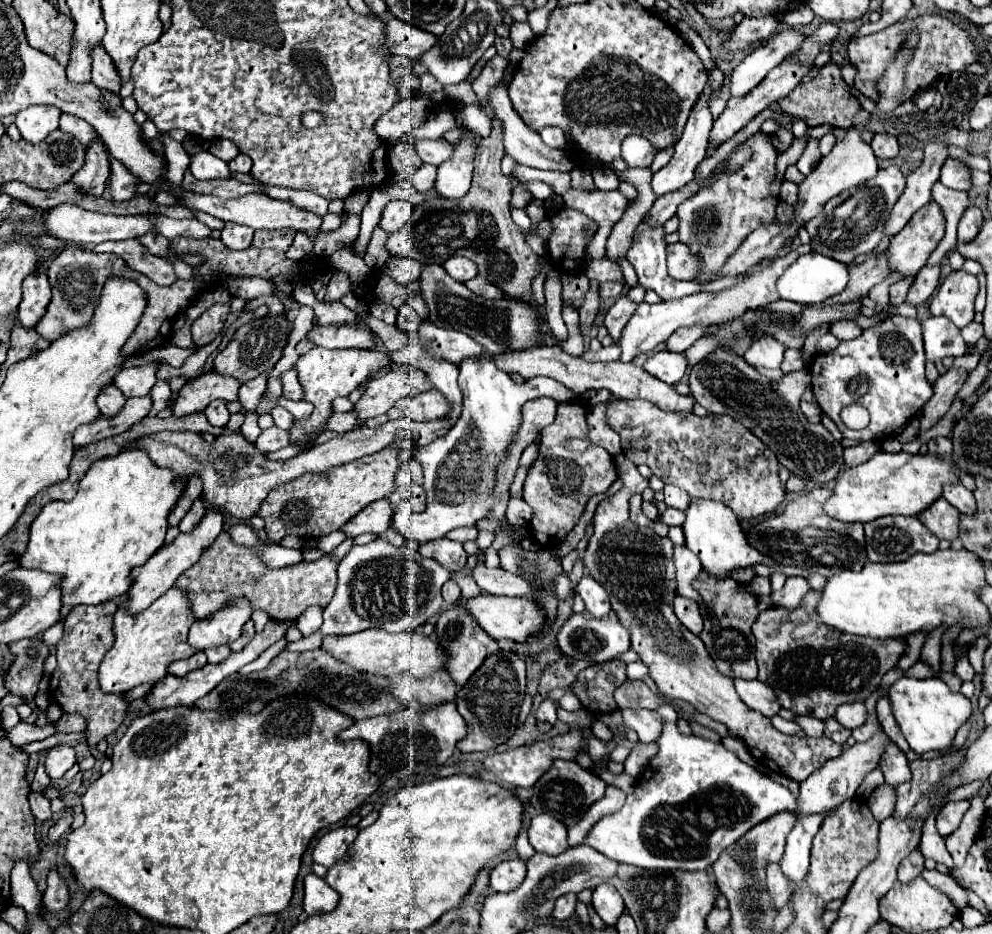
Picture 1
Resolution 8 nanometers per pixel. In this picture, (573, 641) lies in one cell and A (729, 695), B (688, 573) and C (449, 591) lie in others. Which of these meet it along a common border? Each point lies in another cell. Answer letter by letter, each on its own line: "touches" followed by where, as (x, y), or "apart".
A: touches (623, 626)
B: apart
C: apart

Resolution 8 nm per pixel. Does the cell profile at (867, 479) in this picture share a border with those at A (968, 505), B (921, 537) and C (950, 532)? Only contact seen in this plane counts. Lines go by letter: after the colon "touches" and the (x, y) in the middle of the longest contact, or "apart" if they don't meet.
A: touches (947, 483)
B: touches (889, 515)
C: touches (928, 506)

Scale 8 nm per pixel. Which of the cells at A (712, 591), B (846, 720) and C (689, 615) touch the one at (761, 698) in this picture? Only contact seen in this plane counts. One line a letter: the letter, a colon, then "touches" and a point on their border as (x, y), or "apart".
A: touches (744, 678)
B: apart
C: apart

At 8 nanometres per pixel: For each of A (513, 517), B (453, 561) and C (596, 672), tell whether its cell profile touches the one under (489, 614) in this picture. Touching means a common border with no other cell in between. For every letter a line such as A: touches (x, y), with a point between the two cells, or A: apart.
A: apart
B: apart
C: apart

